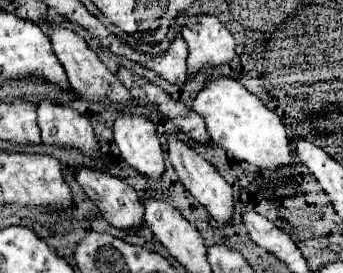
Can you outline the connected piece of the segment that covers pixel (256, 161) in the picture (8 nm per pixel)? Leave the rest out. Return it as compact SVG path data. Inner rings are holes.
M228 77L210 79L208 85L194 99L192 109L204 117L206 131L212 143L226 149L238 161L248 161L258 169L268 169L268 171L294 165L284 123L256 95L246 91L244 85L238 83L236 79Z

